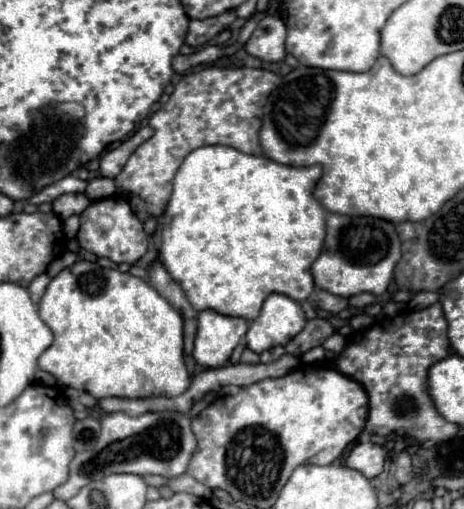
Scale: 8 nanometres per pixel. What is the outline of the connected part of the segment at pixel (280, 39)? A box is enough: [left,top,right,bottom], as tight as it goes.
[245,16,287,62]

